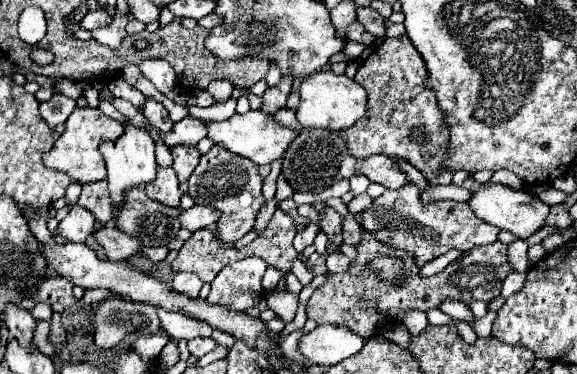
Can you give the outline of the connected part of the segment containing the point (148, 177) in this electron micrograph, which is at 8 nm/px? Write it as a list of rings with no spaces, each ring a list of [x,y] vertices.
[[[128,122],[124,124],[124,128],[126,130],[118,140],[106,142],[106,144],[102,142],[102,146],[100,146],[100,152],[102,152],[104,162],[106,162],[106,170],[108,170],[108,178],[106,178],[108,180],[108,190],[110,190],[110,198],[112,198],[112,204],[114,204],[112,224],[116,224],[118,212],[120,212],[122,202],[124,202],[124,194],[130,188],[144,188],[156,176],[156,158],[154,158],[152,136],[146,130],[138,130]]]

